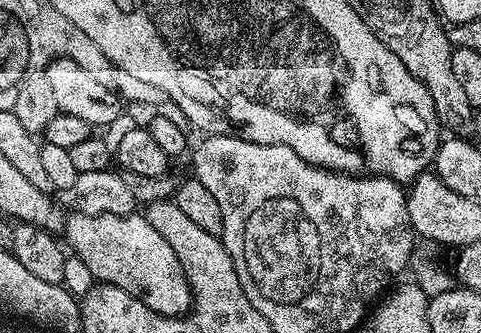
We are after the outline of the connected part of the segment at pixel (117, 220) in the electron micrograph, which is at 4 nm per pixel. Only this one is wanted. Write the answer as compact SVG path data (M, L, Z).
M74 211L66 219L63 240L77 251L82 266L94 276L94 281L119 286L119 290L127 290L143 306L164 316L183 316L193 307L193 295L175 250L143 214L88 216Z

